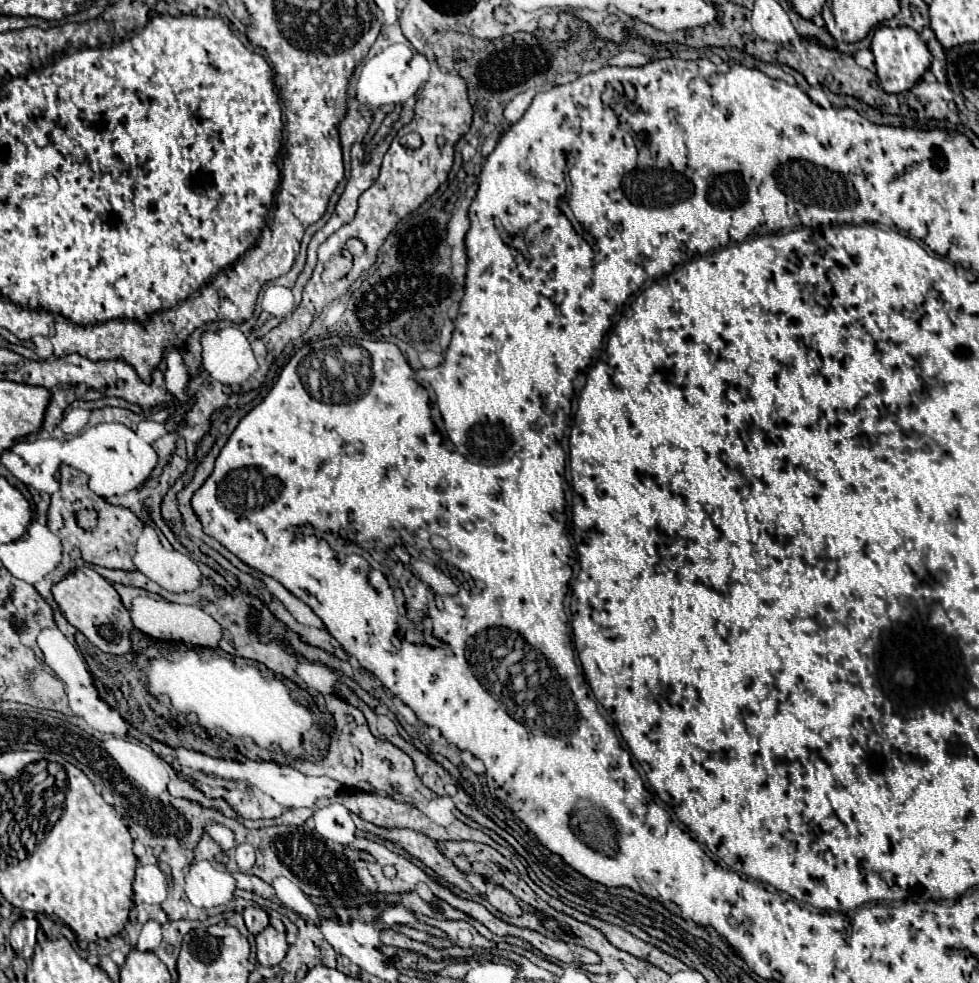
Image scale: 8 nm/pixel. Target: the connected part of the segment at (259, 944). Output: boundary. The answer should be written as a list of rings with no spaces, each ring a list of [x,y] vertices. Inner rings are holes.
[[[268,926],[266,930],[262,930],[256,936],[256,948],[258,948],[258,962],[264,966],[276,966],[278,962],[282,962],[282,958],[288,952],[288,942],[286,942],[286,934],[274,930],[272,926]]]

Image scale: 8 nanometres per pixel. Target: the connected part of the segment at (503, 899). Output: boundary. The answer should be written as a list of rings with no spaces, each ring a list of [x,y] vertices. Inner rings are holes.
[[[486,882],[486,892],[484,892],[486,900],[496,908],[500,910],[502,914],[506,916],[520,916],[522,914],[522,908],[518,904],[518,900],[514,898],[514,894],[510,894],[504,886],[500,884],[494,884],[494,882]]]

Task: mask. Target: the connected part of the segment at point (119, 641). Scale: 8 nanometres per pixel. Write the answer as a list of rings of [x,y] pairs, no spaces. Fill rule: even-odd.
[[[88,566],[76,568],[66,578],[62,578],[58,584],[52,586],[52,596],[54,596],[54,602],[58,604],[60,612],[66,616],[66,620],[78,632],[82,632],[96,648],[100,648],[102,652],[112,652],[112,654],[126,654],[126,652],[130,652],[130,640],[128,640],[128,634],[132,630],[130,614],[122,606],[120,596],[114,590],[114,586],[106,578],[102,578],[98,572],[94,572]],[[102,626],[110,626],[112,630],[116,630],[118,638],[112,640],[112,642],[108,642],[100,634],[100,628]]]

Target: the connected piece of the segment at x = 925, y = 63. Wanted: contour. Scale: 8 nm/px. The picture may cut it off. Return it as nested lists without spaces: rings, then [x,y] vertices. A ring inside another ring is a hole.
[[[904,26],[878,28],[872,38],[872,54],[876,58],[876,70],[878,70],[880,84],[882,84],[884,92],[888,92],[888,94],[908,92],[918,80],[922,80],[924,72],[932,64],[932,54],[930,54],[928,46],[920,40],[920,36],[912,28],[904,28]]]

